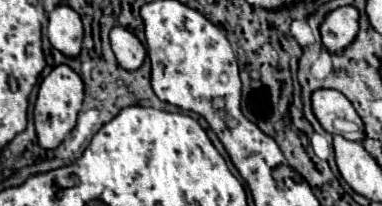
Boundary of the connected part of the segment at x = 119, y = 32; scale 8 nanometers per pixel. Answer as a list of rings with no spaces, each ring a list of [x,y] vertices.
[[[116,25],[110,31],[110,41],[112,41],[112,51],[122,69],[136,71],[144,63],[146,49],[126,27]]]

